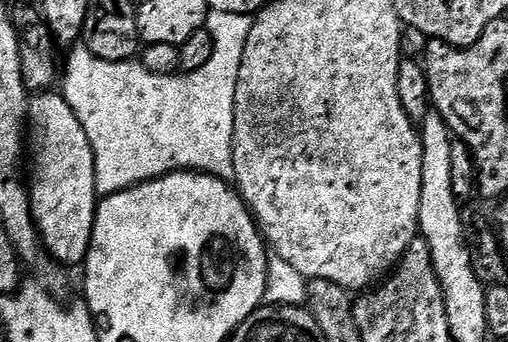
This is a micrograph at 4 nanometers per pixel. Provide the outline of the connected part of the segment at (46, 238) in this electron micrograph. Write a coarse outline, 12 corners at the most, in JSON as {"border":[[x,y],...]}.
{"border":[[60,92],[28,103],[32,220],[65,267],[88,257],[94,152]]}

